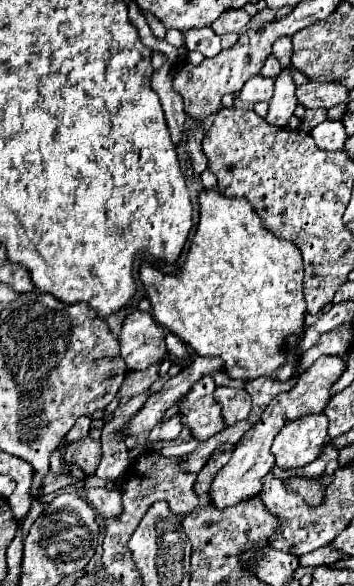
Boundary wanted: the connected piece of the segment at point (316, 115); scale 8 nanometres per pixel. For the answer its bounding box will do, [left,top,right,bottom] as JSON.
[303,109,327,131]

